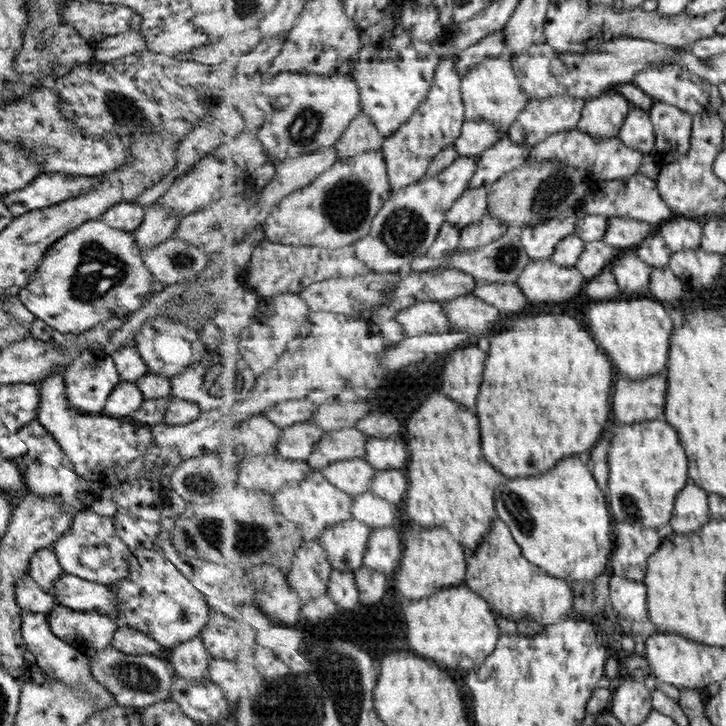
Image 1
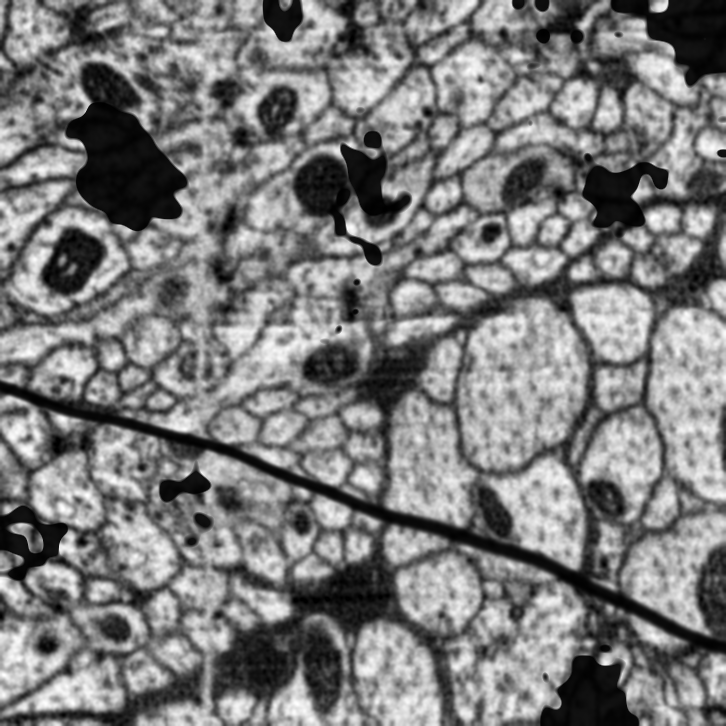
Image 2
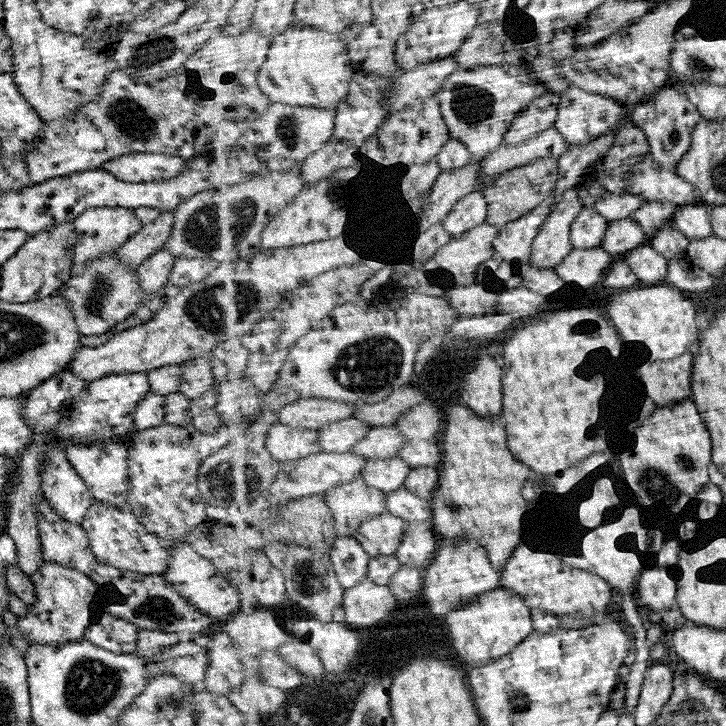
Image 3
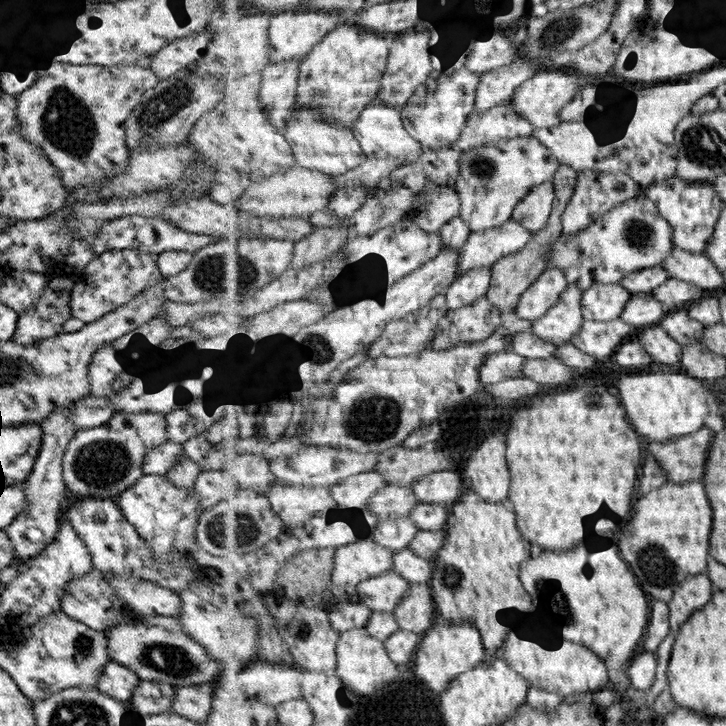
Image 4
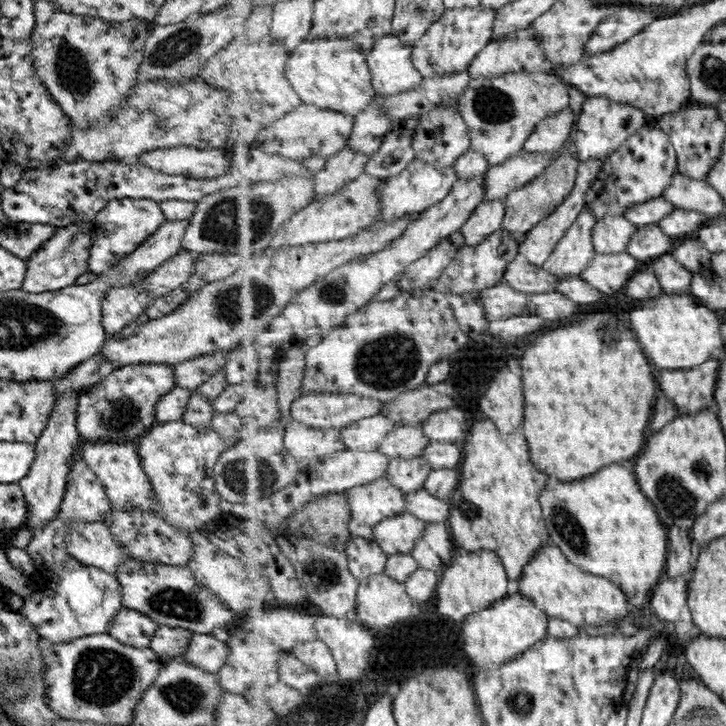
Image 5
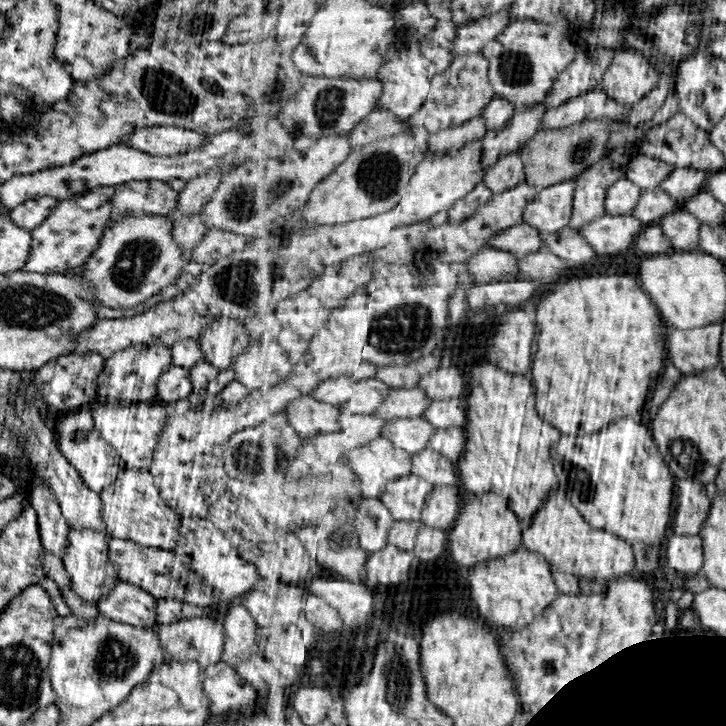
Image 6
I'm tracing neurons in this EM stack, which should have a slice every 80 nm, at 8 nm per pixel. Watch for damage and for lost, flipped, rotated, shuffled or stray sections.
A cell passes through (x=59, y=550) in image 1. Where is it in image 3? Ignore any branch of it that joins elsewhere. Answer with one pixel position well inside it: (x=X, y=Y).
(x=116, y=539)

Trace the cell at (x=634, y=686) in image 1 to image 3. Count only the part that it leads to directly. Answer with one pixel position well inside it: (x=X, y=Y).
(x=658, y=690)

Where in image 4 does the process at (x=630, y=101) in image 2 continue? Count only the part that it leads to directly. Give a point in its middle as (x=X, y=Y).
(x=694, y=209)

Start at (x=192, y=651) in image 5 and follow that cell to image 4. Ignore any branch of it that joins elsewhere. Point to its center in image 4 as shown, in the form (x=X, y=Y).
(x=187, y=703)

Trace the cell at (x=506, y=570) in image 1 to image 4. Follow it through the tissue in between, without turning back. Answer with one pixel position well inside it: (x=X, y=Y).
(x=548, y=662)

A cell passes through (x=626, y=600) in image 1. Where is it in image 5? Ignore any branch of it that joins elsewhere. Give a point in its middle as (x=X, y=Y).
(x=670, y=597)

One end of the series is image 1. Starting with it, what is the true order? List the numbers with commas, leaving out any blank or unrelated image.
1, 2, 6, 3, 5, 4

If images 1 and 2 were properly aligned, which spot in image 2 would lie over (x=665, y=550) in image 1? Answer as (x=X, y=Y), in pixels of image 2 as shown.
(x=635, y=541)

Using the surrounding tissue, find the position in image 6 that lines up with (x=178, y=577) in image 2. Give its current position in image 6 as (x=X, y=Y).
(x=242, y=591)

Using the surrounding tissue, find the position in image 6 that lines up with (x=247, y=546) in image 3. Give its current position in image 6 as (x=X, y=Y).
(x=275, y=522)

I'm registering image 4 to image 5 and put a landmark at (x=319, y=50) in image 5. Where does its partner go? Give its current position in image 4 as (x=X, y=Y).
(x=311, y=107)

